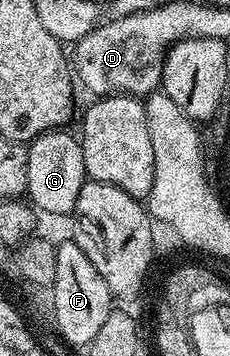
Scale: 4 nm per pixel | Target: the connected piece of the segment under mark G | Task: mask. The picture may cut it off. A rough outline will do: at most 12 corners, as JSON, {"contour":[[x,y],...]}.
{"contour":[[69,129],[27,147],[27,199],[73,215],[87,182],[81,140]]}

